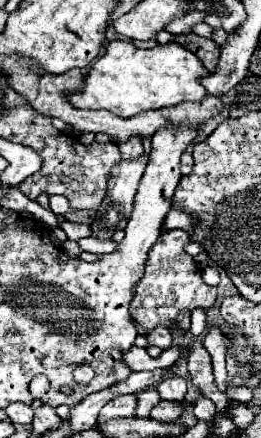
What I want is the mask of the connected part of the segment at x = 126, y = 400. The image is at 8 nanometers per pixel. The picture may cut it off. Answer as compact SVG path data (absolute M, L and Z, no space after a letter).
M122 395L118 399L112 399L106 403L100 411L98 421L110 421L110 419L120 419L120 417L132 417L136 407L136 395Z

